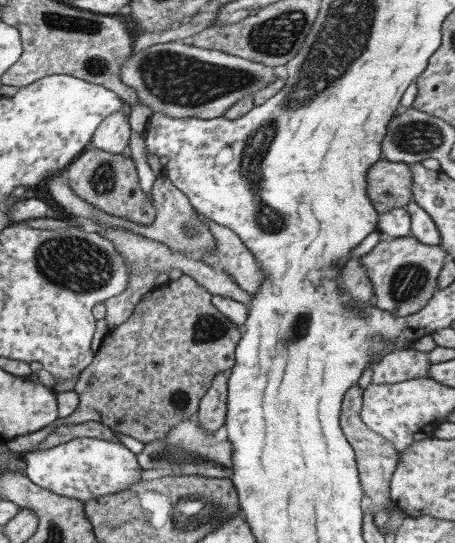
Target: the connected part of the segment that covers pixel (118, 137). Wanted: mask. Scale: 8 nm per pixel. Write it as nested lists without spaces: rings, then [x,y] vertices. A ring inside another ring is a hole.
[[[116,111],[100,121],[90,141],[101,151],[124,155],[127,154],[130,133],[130,125],[123,112]]]

